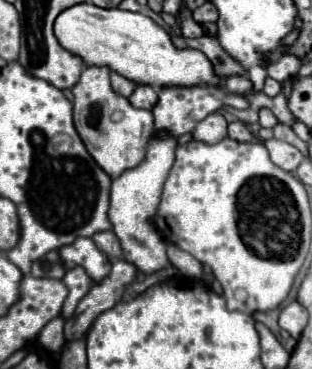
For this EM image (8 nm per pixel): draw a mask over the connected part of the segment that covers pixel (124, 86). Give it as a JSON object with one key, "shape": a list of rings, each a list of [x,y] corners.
{"shape":[[[113,71],[113,73],[111,73],[111,87],[113,87],[113,91],[117,91],[119,95],[129,97],[129,95],[133,93],[133,89],[135,89],[135,83],[129,83],[129,79],[125,79],[123,75],[117,75],[117,73]]]}

